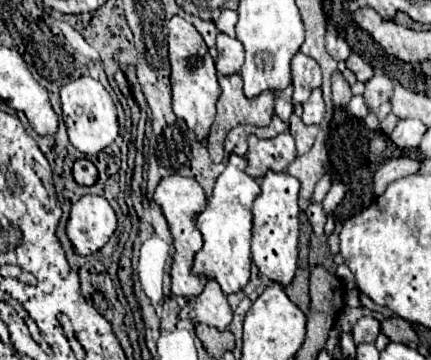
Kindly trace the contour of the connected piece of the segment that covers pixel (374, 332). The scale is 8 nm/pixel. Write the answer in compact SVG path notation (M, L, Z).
M364 316L360 318L354 328L352 328L352 336L354 336L354 342L356 344L362 344L362 342L376 342L376 336L380 334L380 322L372 316Z

